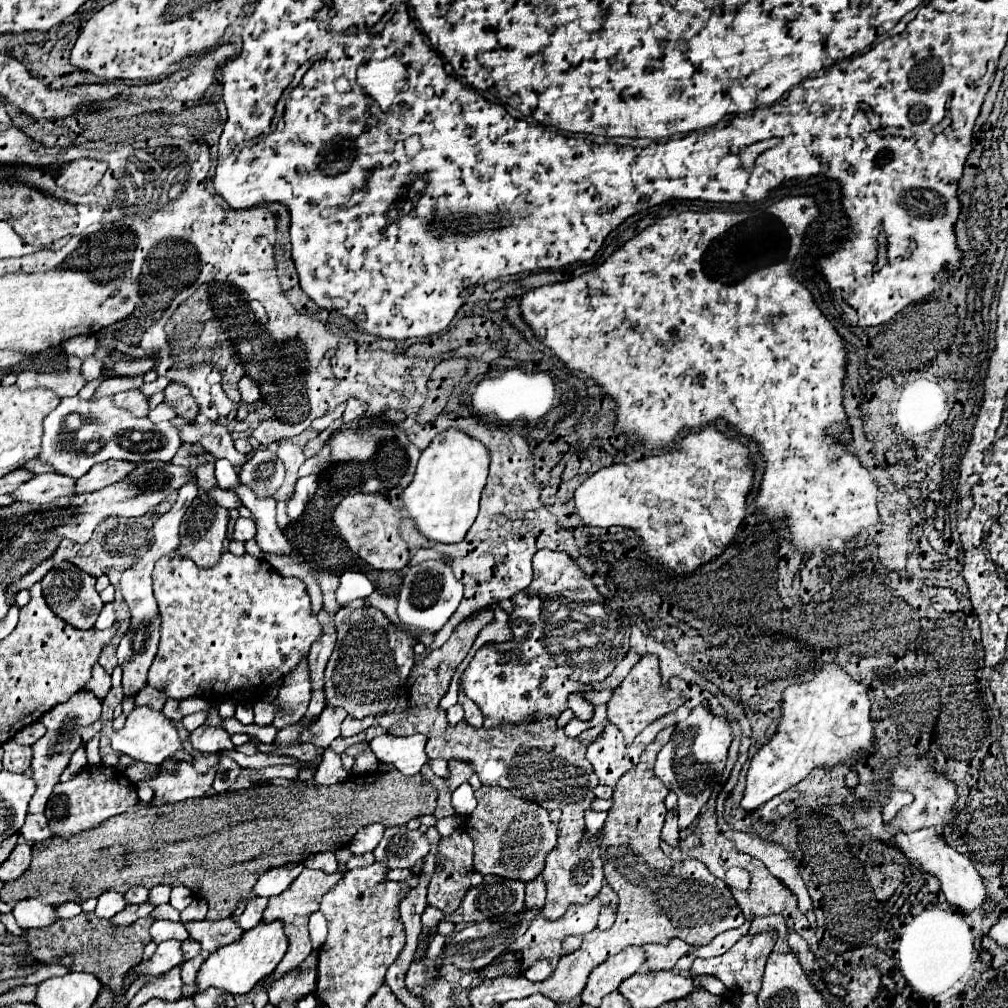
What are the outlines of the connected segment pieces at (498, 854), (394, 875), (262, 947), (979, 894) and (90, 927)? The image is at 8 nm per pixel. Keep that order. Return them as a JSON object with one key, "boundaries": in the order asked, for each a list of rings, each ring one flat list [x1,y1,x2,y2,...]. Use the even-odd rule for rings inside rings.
{"boundaries":[[[481,786,475,796,477,808,465,822,465,832,475,842,475,870,483,876,495,874,519,882,535,880,545,868,547,854,557,844,557,826,549,820,549,812,499,786]],[[389,870,387,880,395,880,395,882,399,882,399,880,407,880,411,888,417,886,417,876,413,876,411,870]],[[259,922,255,928,247,930,239,942,217,948,203,962,203,966,201,966,201,970,197,972,197,978,195,978,197,992,207,990,209,986,215,986,215,988,219,988,223,992,229,992,233,996,251,992,255,984,259,984,263,978,267,978,275,970,275,966,285,956,287,946,289,944,287,944,287,936,283,932,281,922,269,922,269,924]],[[929,828,929,830,919,830,915,834,899,834,891,844,897,846,899,850,903,850,903,854,909,858,911,864,921,868,923,872,931,872,933,876,937,876,941,880,941,888,943,888,943,894,949,904,953,904,965,912,973,912,975,908,981,908,985,902,989,902,985,880,975,870,971,860,965,858,963,854,959,854,957,850,953,850,945,840,941,840,935,834,935,830]],[[81,912,79,916,75,916,71,920,53,922,51,926,45,926,45,928,25,930,21,940,23,940,23,944,27,944,27,950,31,956,35,956,35,960,61,962,63,966,69,966,75,972,95,974,103,982,103,986,107,986,111,982,111,988,113,988,115,996,119,998,123,994,121,986,123,986,126,972,140,963,143,948,147,946,147,942,151,942,151,938,149,938,151,924,153,924,153,918,147,916,143,920,139,918,133,926,111,928,111,924,107,920,97,918,93,912],[109,970,113,970,111,978,109,978]]]}

